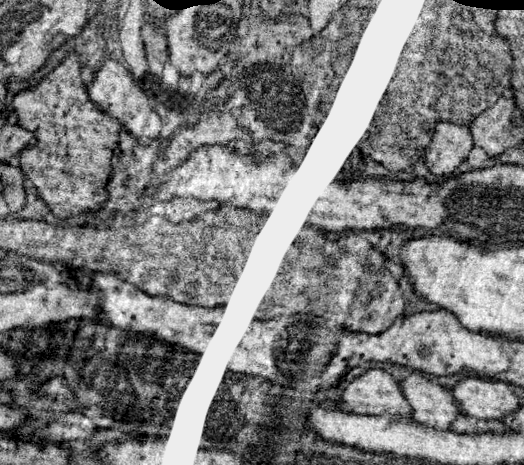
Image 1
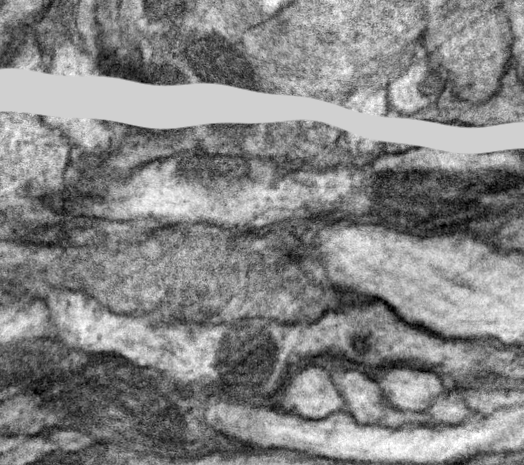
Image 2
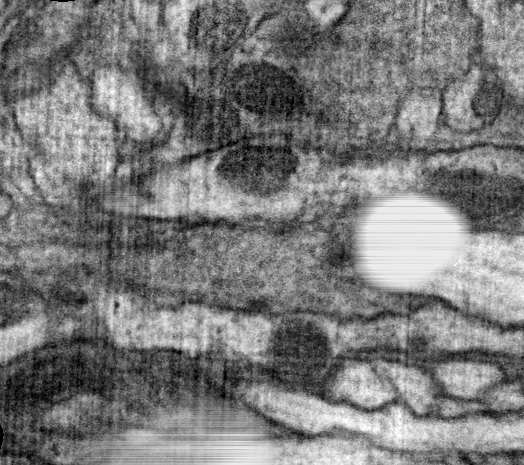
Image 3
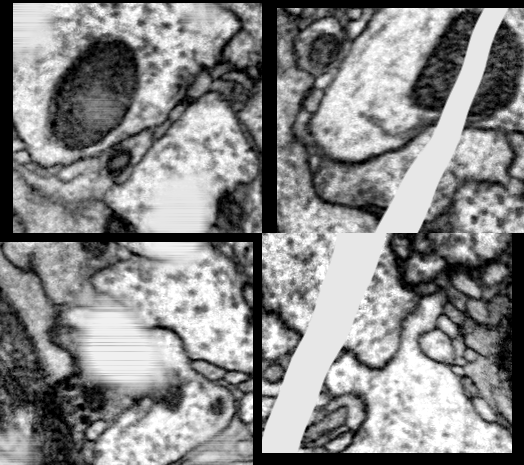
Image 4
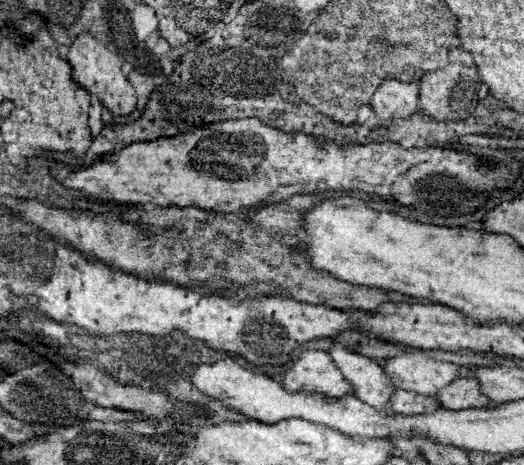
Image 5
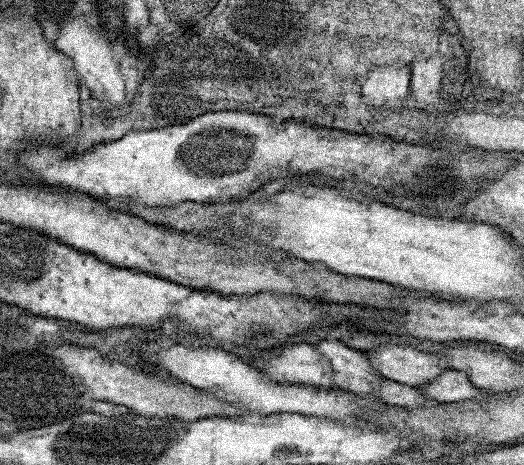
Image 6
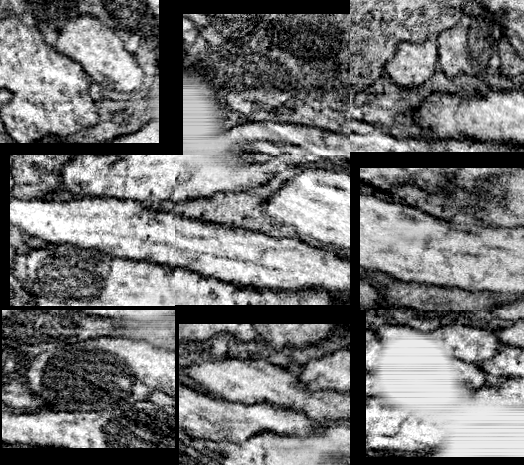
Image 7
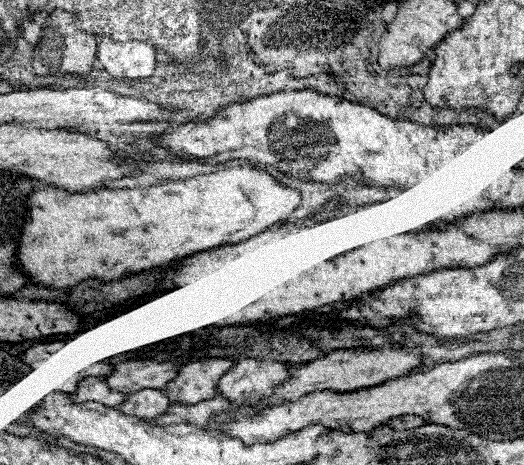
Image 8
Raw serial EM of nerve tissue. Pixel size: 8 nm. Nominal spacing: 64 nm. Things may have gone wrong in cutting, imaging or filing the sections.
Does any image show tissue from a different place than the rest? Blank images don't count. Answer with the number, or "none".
4

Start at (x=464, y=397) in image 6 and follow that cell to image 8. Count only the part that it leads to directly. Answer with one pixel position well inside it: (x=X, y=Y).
(x=95, y=390)

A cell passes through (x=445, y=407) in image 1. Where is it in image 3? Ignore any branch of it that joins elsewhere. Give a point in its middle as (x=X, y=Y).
(x=416, y=388)

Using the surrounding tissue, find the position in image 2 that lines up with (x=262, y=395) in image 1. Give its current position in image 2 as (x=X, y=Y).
(x=211, y=409)

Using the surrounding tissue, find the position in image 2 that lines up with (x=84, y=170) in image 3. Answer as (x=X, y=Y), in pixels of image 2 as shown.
(x=30, y=172)

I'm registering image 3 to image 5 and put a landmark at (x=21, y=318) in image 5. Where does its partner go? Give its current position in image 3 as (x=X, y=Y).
(x=57, y=343)

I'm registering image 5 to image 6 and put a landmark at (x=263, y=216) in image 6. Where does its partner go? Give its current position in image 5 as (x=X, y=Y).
(x=272, y=223)

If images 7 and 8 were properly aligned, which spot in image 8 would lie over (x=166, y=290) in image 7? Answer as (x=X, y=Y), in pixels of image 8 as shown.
(x=426, y=301)

